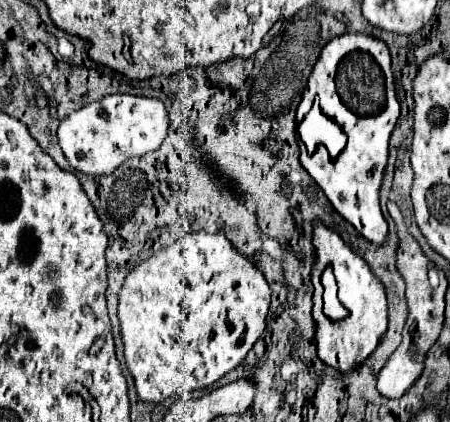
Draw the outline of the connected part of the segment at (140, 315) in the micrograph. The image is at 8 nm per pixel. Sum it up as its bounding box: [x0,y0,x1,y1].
[117,231,271,403]

